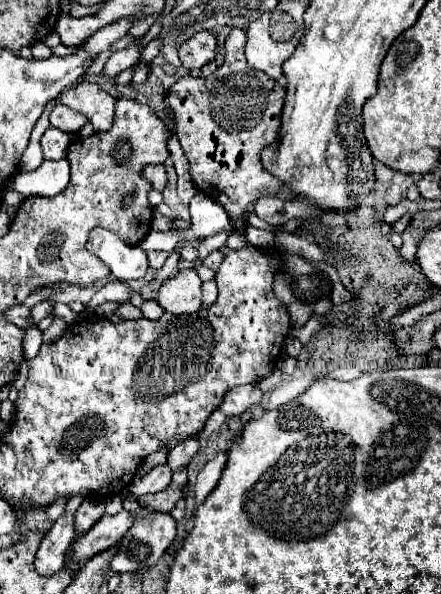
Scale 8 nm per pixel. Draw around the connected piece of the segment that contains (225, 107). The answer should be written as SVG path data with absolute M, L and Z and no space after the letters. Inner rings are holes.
M231 28L225 48L225 64L219 66L213 76L209 78L195 78L185 76L179 78L167 92L167 104L173 110L175 116L175 132L181 142L181 148L189 160L189 172L199 190L205 190L205 194L211 200L217 200L227 214L231 216L235 228L239 234L243 234L245 218L249 212L253 212L255 200L261 194L275 194L281 186L281 180L273 178L259 162L259 154L265 146L277 140L277 132L281 126L281 108L285 100L285 90L279 82L269 78L267 74L251 68L245 60L245 40L247 34L241 28Z

